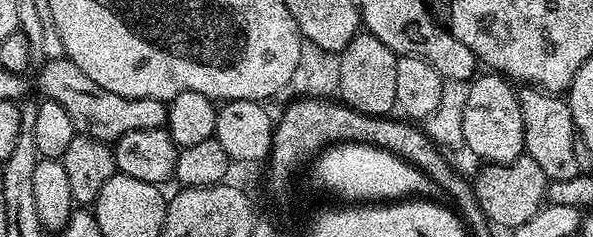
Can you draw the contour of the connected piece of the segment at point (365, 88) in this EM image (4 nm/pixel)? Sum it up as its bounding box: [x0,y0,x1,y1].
[336,32,399,115]

